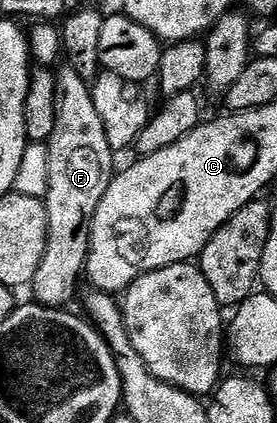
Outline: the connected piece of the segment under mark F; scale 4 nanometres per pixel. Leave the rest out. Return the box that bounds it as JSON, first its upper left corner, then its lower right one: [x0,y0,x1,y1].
[33,64,117,309]

